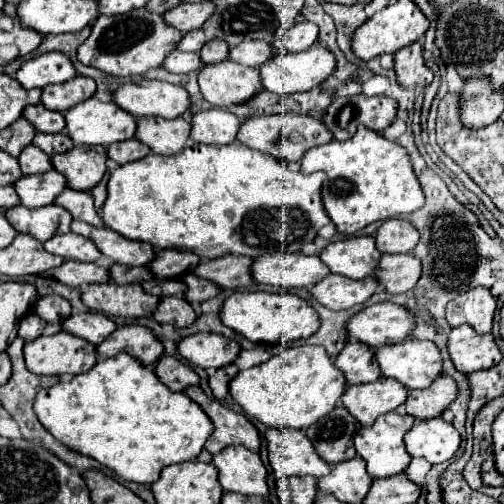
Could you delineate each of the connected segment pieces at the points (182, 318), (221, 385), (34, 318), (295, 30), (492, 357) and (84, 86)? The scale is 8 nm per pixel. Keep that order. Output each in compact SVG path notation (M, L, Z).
M164 297L160 299L158 309L152 315L158 323L170 323L174 327L190 327L198 315L194 313L192 305L184 297Z
M228 365L228 367L216 369L216 371L210 375L208 383L210 383L212 393L214 393L216 399L222 401L222 399L228 397L228 385L230 385L230 381L236 377L236 373L238 373L238 367L236 367L236 365Z
M26 313L26 315L20 319L18 335L20 335L24 341L34 341L36 337L40 337L40 335L44 333L44 327L46 327L46 323L44 323L36 313Z
M298 21L284 35L284 47L288 51L304 51L318 41L318 25L310 21Z
M470 325L454 327L448 339L448 351L454 367L464 373L490 369L502 361L502 353L492 333L478 335Z
M76 75L72 81L44 87L42 105L52 111L66 111L76 103L92 97L94 91L96 91L96 81L92 77Z

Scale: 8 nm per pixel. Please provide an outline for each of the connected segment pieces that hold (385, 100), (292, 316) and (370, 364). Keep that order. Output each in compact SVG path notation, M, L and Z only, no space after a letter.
M340 97L330 103L324 113L324 123L332 131L334 139L344 141L356 133L358 125L366 125L374 131L384 131L396 117L396 101L390 97Z
M262 291L234 293L224 301L220 317L226 327L244 335L252 343L270 343L270 345L292 343L308 339L320 329L320 317L316 309L308 301L292 293L262 293Z
M350 341L336 357L334 365L340 371L344 371L348 385L372 383L382 375L380 367L376 365L374 349L368 345L362 345L360 341Z

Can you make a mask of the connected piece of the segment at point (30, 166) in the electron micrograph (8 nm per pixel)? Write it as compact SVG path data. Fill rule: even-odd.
M28 145L20 157L20 169L24 175L36 175L36 173L46 173L52 171L52 161L50 155L46 155L42 149L38 149L36 145Z

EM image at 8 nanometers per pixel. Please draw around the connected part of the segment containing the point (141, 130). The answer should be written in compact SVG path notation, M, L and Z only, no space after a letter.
M140 117L136 139L150 145L150 149L158 155L176 155L180 153L190 137L192 125L178 117L178 119L160 119L160 117Z

